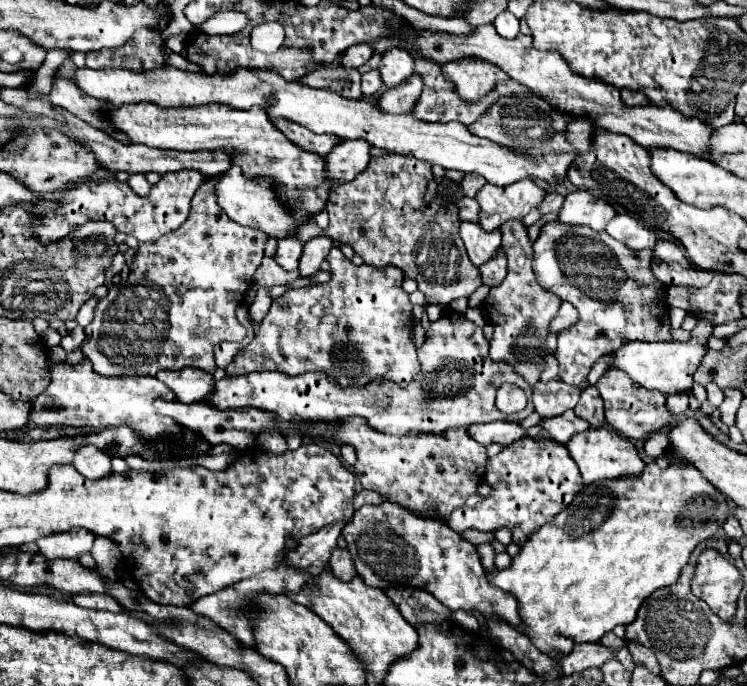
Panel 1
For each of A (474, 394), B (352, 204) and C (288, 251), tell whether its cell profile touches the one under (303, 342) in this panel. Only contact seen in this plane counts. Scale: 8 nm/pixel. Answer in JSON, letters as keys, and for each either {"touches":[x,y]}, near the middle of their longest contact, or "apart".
{"A":{"touches":[335,380]},"B":{"touches":[386,266]},"C":"apart"}

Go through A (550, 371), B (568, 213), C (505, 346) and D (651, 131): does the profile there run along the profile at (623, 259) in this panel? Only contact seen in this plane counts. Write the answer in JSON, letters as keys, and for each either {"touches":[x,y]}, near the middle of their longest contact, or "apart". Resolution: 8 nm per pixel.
{"A":{"touches":[558,366]},"B":{"touches":[581,225]},"C":{"touches":[537,280]},"D":"apart"}

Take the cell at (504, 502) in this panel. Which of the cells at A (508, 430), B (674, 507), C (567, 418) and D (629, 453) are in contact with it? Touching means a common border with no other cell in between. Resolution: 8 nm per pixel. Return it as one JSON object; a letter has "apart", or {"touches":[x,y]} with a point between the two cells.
{"A":{"touches":[515,441]},"B":{"touches":[552,517]},"C":{"touches":[556,441]},"D":{"touches":[575,463]}}

